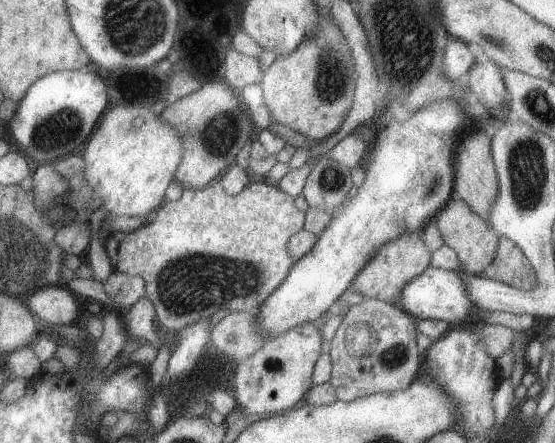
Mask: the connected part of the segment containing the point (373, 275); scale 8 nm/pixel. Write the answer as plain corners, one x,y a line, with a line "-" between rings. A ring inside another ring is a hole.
405,231
397,239
387,241
374,251
369,263
353,279
353,287
363,298
377,299
391,305
397,304
401,287
409,283
413,277
421,275
429,263
430,253
423,244
423,234
420,231

